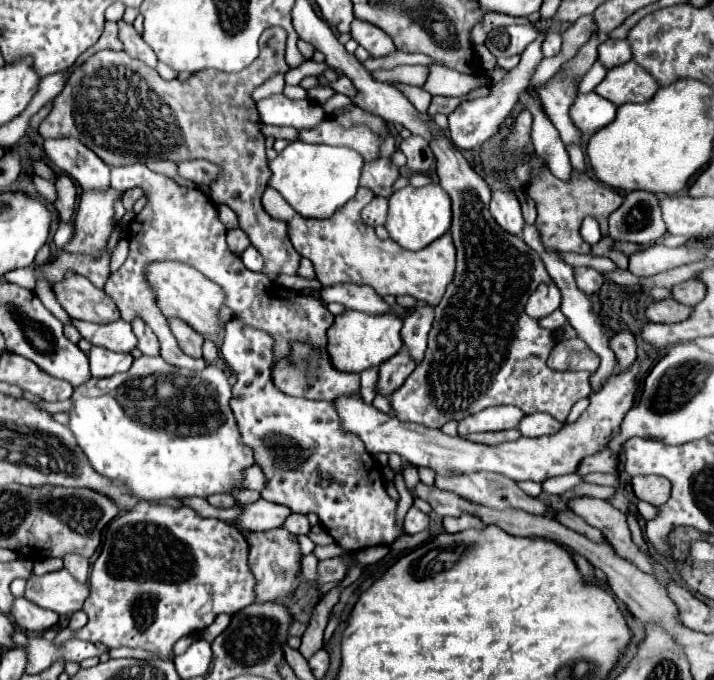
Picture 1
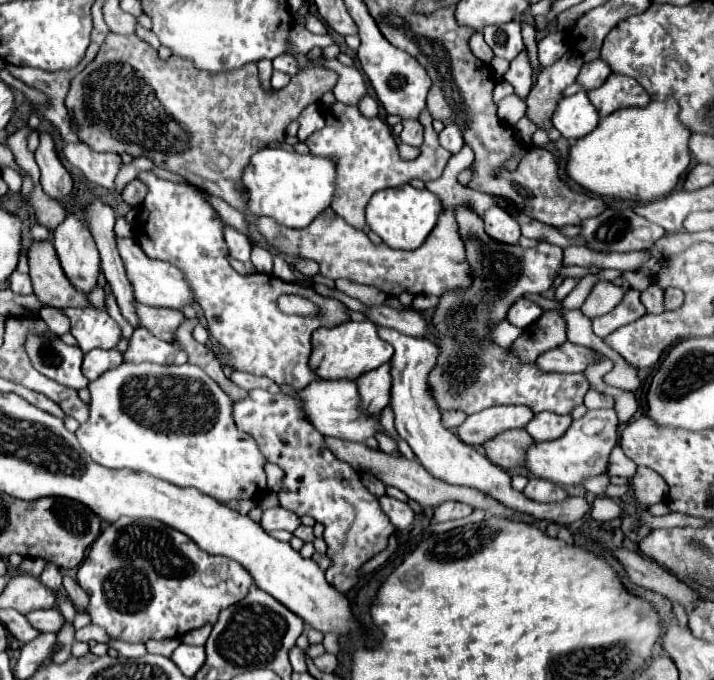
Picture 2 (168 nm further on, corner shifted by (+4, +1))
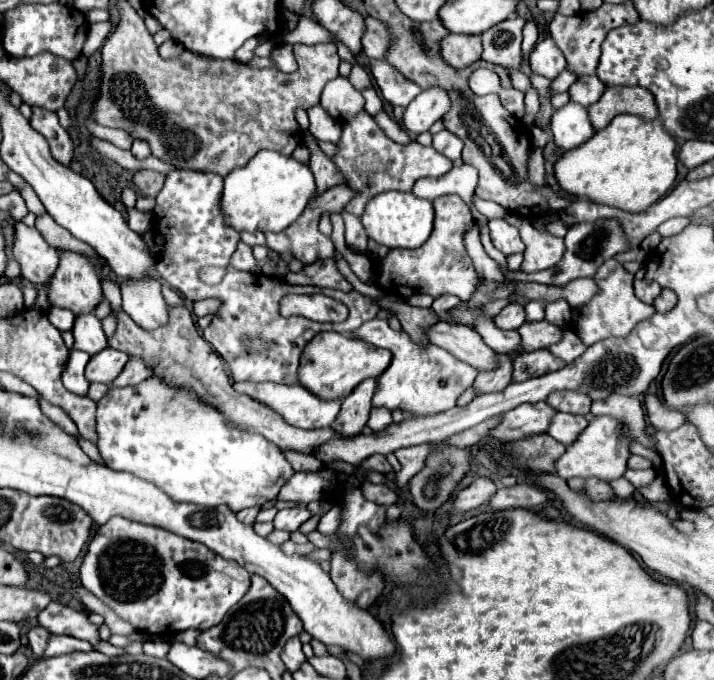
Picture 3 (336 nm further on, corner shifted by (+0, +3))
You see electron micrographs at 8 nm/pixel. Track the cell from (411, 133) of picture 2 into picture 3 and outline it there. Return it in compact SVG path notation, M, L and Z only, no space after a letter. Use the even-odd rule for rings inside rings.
M442 88L422 90L404 110L404 128L410 136L428 132L430 126L440 120L450 106L450 98Z

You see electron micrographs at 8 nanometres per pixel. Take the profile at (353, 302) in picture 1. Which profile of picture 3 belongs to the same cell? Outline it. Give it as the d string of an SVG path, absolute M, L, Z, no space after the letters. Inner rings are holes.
M436 322L426 330L426 336L430 344L448 350L458 360L464 360L478 370L490 370L492 366L496 366L496 352L490 350L482 342L480 334L476 334L470 326Z

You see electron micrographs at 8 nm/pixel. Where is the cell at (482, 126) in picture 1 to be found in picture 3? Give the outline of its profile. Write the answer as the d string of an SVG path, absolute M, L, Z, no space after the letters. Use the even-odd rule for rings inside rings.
M442 130L442 132L438 132L438 134L434 134L434 142L432 142L432 146L440 152L440 154L444 154L444 156L448 156L450 160L456 160L456 158L460 158L460 154L462 154L462 140L460 138L456 138L452 132L448 132L448 130Z

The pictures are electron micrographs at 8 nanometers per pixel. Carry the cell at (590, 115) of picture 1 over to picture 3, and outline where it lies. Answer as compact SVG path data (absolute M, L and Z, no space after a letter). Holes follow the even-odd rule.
M568 102L566 106L554 110L550 130L554 134L556 146L560 146L562 150L572 150L594 134L586 108L576 102Z

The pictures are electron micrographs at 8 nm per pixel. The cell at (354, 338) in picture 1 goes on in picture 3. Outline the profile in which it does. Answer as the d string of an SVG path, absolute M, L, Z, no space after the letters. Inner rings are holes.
M320 332L306 344L302 352L300 384L324 400L346 398L362 380L380 376L390 362L392 354L382 348L378 350L368 342L362 342L360 338L348 338L338 332Z

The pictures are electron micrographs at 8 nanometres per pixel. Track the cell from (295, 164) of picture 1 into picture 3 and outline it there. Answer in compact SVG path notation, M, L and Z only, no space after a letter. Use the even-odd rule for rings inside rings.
M260 150L246 166L232 170L224 178L222 210L228 216L228 224L238 232L280 232L300 218L314 196L316 182L308 164L274 150Z

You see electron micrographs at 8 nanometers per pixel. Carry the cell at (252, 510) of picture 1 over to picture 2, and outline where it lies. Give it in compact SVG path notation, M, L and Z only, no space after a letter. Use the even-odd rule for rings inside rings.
M282 506L264 510L262 522L260 522L260 526L262 526L266 532L272 532L272 530L288 530L288 532L294 532L300 524L302 524L302 522L300 522L300 516L296 516L294 512L286 510L286 508L282 508Z

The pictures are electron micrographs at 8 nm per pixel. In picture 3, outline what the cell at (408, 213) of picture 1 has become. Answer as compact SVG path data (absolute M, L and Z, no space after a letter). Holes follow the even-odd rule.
M382 192L366 204L362 224L372 240L388 248L418 248L422 246L434 222L434 206L430 200L422 200L412 192Z

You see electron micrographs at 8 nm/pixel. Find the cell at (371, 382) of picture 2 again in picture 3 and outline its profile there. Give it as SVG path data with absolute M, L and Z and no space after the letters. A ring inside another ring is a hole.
M368 378L368 380L360 382L352 390L352 394L344 398L342 410L336 418L336 424L332 424L332 428L342 432L344 436L360 434L370 418L374 394L376 394L376 378Z

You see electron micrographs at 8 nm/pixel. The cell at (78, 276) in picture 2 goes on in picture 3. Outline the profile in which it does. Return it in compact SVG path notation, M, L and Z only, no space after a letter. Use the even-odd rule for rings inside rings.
M60 252L60 266L48 286L52 306L68 308L74 314L92 312L102 300L100 274L94 262L78 252Z

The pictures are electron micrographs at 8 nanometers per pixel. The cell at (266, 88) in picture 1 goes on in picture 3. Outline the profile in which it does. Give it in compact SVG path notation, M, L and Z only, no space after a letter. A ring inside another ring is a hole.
M280 44L280 46L276 46L276 50L272 52L272 60L276 62L278 70L282 70L282 72L294 72L298 68L296 58L292 54L292 44Z

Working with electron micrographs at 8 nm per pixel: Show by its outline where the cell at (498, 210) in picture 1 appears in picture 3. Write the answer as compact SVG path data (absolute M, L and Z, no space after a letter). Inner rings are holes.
M490 220L488 222L490 226L490 238L492 238L492 244L504 252L506 256L510 254L516 254L516 252L524 252L524 242L520 238L520 232L516 226L508 224L506 220Z

